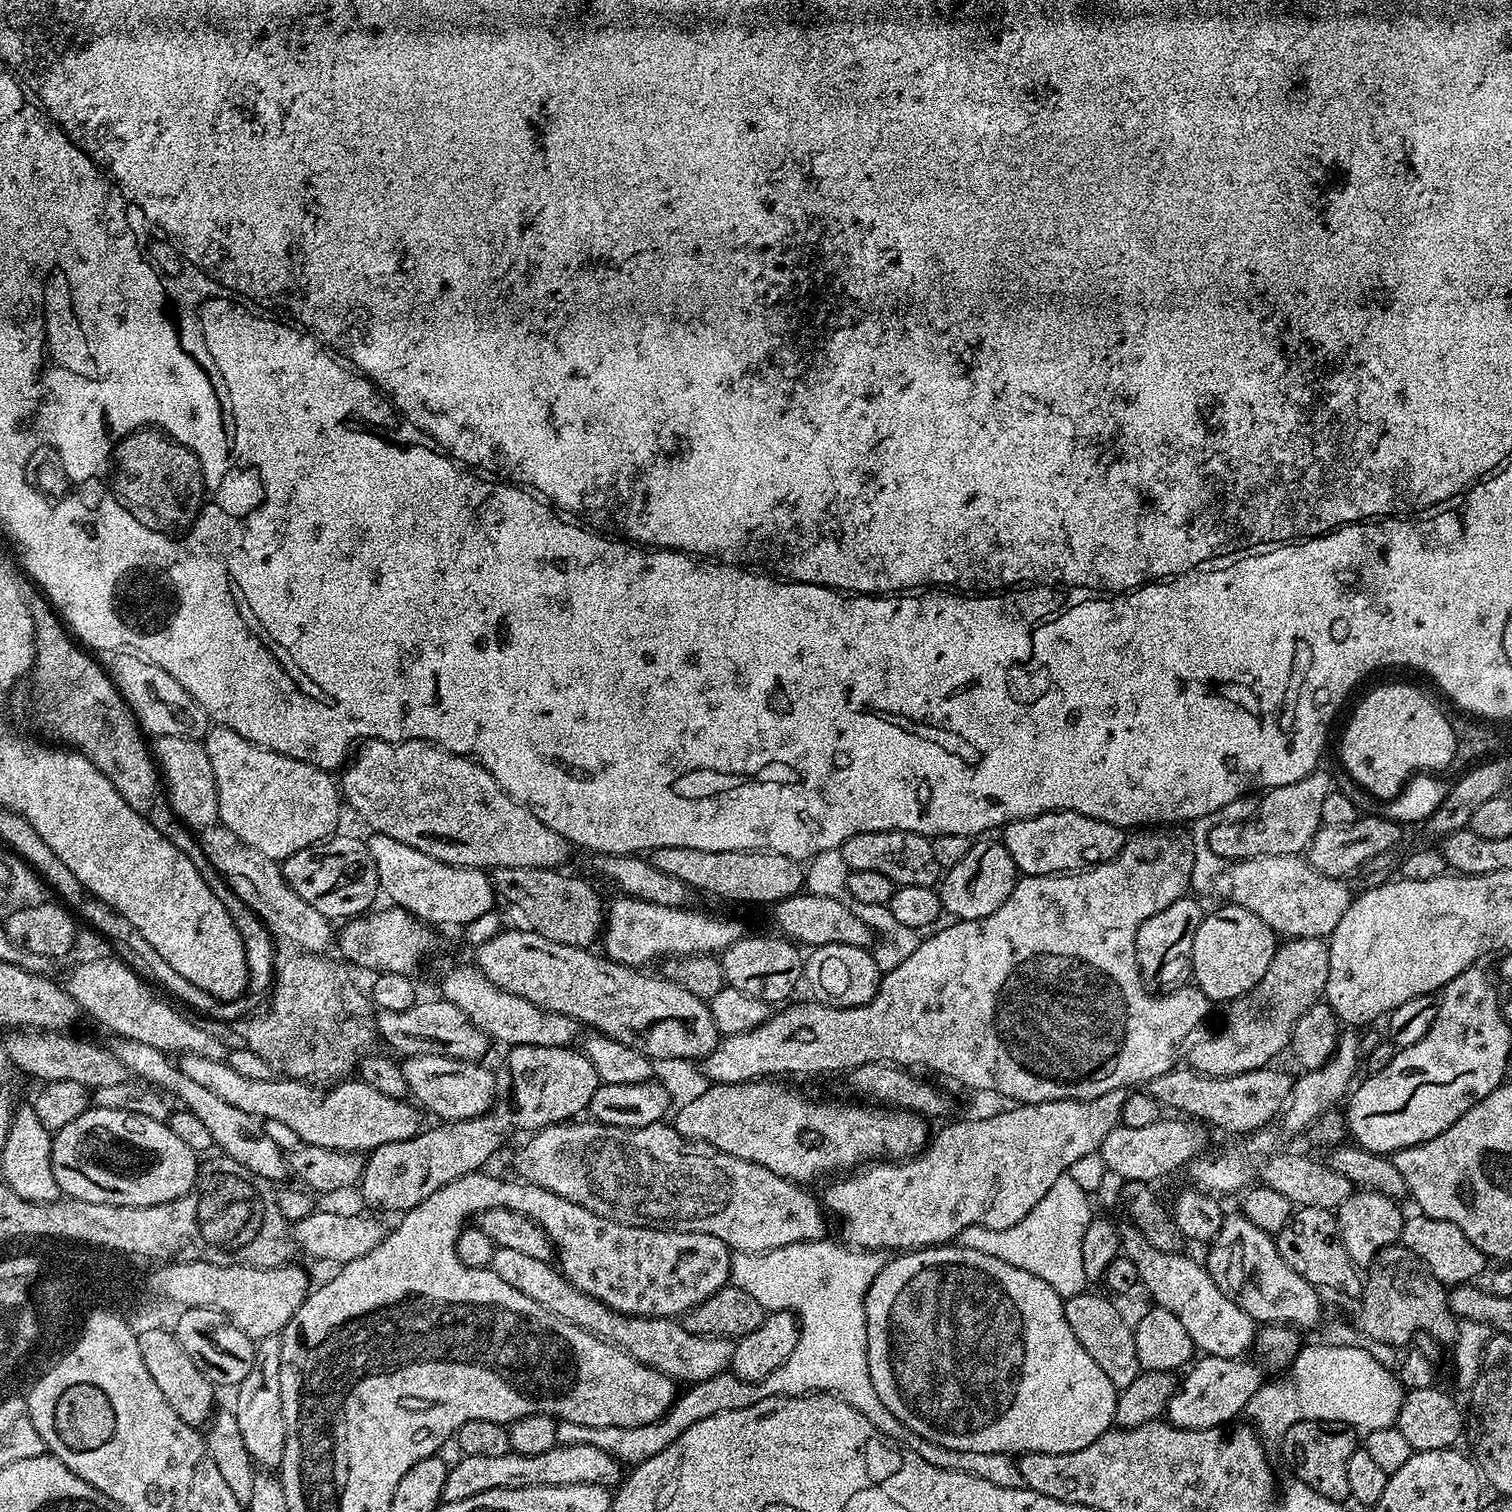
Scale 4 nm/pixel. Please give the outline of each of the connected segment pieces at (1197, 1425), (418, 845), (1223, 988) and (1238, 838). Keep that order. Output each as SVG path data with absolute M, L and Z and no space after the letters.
M1201 1355L1199 1359L1183 1373L1184 1380L1182 1376L1176 1393L1168 1399L1166 1419L1169 1424L1190 1430L1220 1428L1228 1423L1231 1425L1231 1420L1247 1409L1250 1398L1254 1398L1260 1385L1265 1383L1266 1376L1260 1373L1259 1366L1249 1358Z
M366 740L357 748L360 749L357 752L355 749L354 755L347 761L346 767L343 769L343 772L345 771L344 777L339 777L338 787L347 807L349 804L372 827L373 833L394 838L414 850L422 850L422 854L430 854L430 858L438 858L438 862L453 864L455 868L491 870L502 866L526 866L527 868L555 868L560 870L565 867L564 863L571 858L572 852L574 853L573 845L569 844L566 838L562 838L562 834L550 830L550 826L546 826L546 822L539 820L527 806L519 804L514 797L506 794L506 790L502 790L498 786L498 782L493 776L469 757L447 752L442 747L428 743L427 740L401 740L399 744L389 740Z
M1231 902L1225 905L1217 912L1209 911L1194 934L1191 979L1210 1002L1231 1002L1258 986L1262 974L1270 970L1270 962L1278 947L1276 933L1258 918L1258 914L1250 914L1250 910Z
M1323 770L1310 773L1306 778L1298 778L1298 782L1290 782L1286 786L1278 786L1267 793L1263 801L1259 801L1254 814L1249 815L1246 820L1227 820L1224 824L1214 826L1210 830L1208 839L1208 852L1221 862L1235 862L1237 860L1248 860L1252 856L1265 856L1266 854L1286 854L1294 856L1303 853L1308 844L1314 838L1316 831L1322 827L1322 801L1326 794L1334 790L1332 780Z

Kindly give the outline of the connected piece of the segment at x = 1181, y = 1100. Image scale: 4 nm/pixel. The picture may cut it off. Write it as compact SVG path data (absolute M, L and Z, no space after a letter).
M1173 1066L1166 1074L1158 1074L1158 1078L1147 1081L1146 1091L1165 1109L1173 1108L1176 1111L1173 1113L1207 1122L1213 1129L1225 1128L1228 1132L1236 1132L1232 1134L1247 1134L1269 1127L1275 1116L1277 1119L1278 1109L1292 1095L1293 1077L1274 1069L1269 1066L1237 1076L1203 1076L1187 1066Z

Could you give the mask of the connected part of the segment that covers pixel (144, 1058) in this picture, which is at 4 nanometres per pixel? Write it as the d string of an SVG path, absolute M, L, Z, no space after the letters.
M125 1036L113 1039L110 1047L118 1062L122 1062L122 1066L126 1066L133 1077L147 1085L155 1086L169 1097L177 1096L180 1099L179 1103L189 1112L194 1113L210 1129L213 1145L223 1155L234 1158L234 1162L242 1162L246 1170L254 1170L254 1174L267 1180L279 1182L289 1179L290 1169L285 1153L281 1152L278 1146L274 1146L272 1139L264 1133L263 1123L256 1117L242 1110L234 1110L230 1102L210 1094L210 1090L206 1090L198 1082L193 1082L186 1074L182 1074L179 1063L169 1053L158 1050L154 1046L146 1046L146 1042L136 1042L134 1038Z

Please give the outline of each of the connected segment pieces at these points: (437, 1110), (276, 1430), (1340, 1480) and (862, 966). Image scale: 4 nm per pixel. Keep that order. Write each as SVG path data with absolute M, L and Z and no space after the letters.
M422 1054L403 1057L400 1070L404 1075L404 1087L411 1099L421 1109L429 1108L436 1115L435 1119L443 1122L469 1120L491 1109L498 1096L498 1080L492 1077L490 1069L482 1065L474 1060L446 1058L442 1054Z
M267 1336L259 1341L256 1350L256 1363L250 1374L235 1389L236 1405L234 1411L238 1418L238 1427L246 1441L246 1450L250 1458L261 1469L279 1469L286 1446L286 1422L283 1420L281 1383L279 1382L280 1336Z
M1299 1420L1286 1430L1278 1448L1288 1463L1291 1475L1302 1481L1307 1488L1322 1494L1322 1498L1347 1501L1350 1497L1350 1481L1346 1470L1350 1454L1358 1447L1358 1436L1351 1423L1338 1420Z
M821 944L807 953L804 962L803 983L813 992L815 999L821 1004L829 1004L831 1008L857 1008L869 1004L880 989L881 972L874 962L871 951L858 946L842 946L841 944Z

